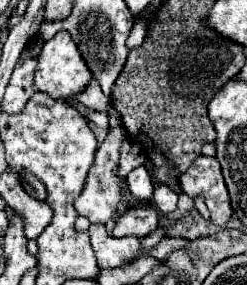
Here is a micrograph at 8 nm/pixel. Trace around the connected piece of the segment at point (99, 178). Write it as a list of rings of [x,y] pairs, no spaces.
[[[116,126],[108,138],[102,142],[102,146],[96,150],[96,162],[92,164],[90,168],[90,174],[86,176],[86,182],[84,182],[84,188],[82,192],[78,194],[78,198],[74,200],[74,206],[76,206],[76,212],[80,216],[86,216],[90,222],[108,222],[116,212],[118,212],[118,202],[120,202],[120,196],[126,198],[128,206],[134,204],[134,198],[132,194],[128,192],[128,184],[122,182],[114,172],[118,168],[118,148],[120,148],[120,142],[126,138],[126,130],[122,126]]]

